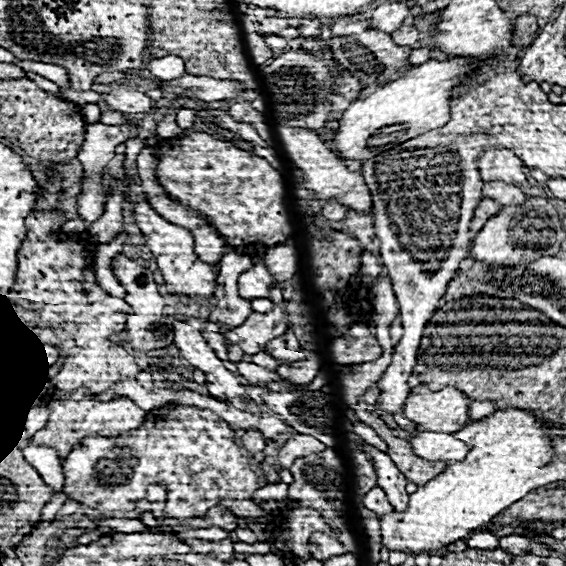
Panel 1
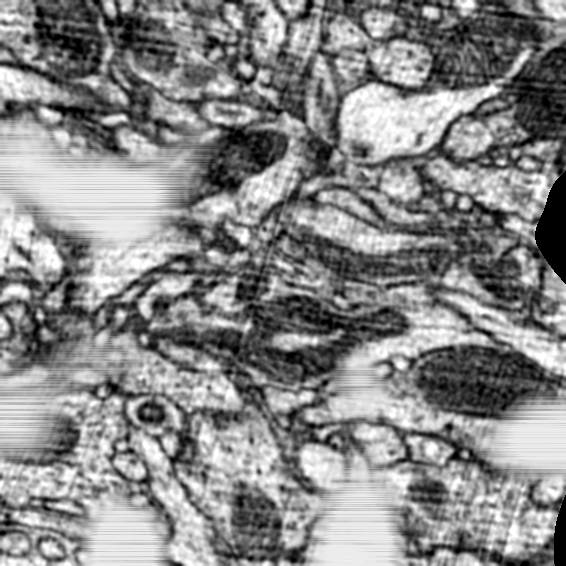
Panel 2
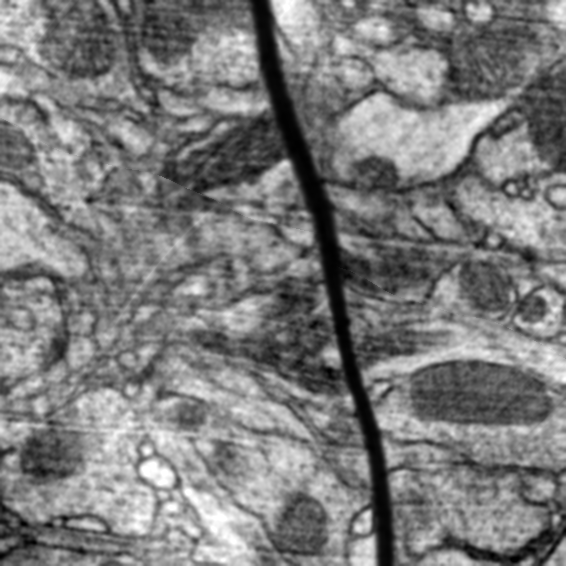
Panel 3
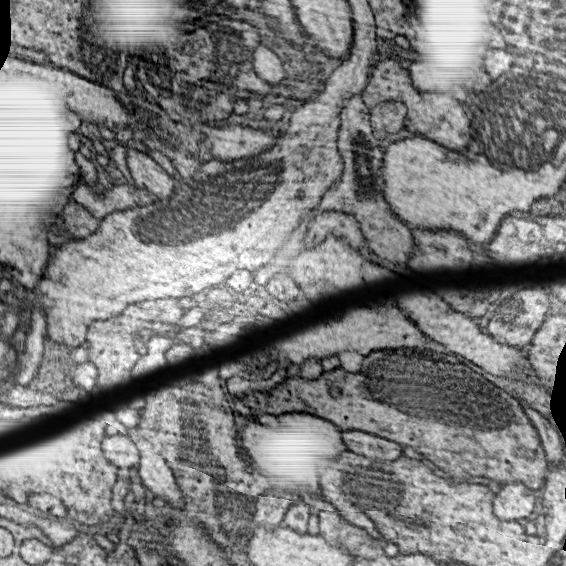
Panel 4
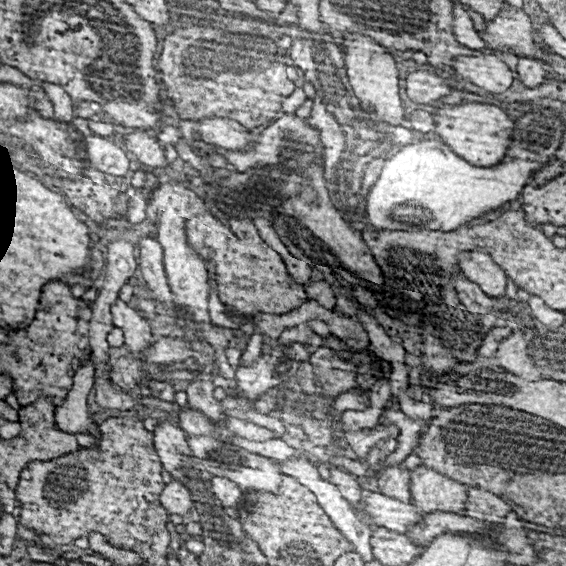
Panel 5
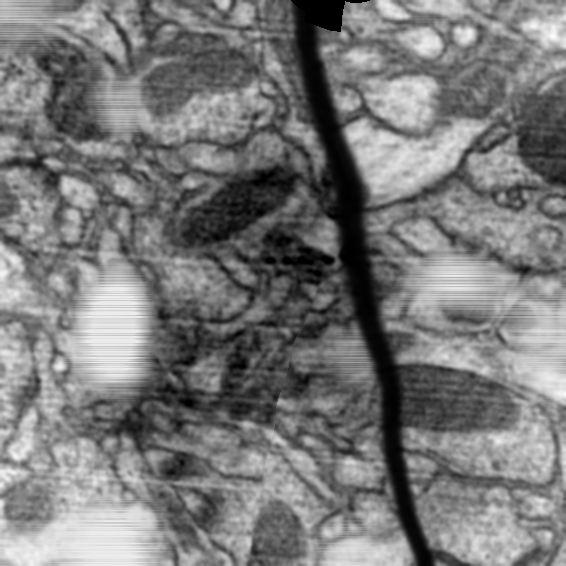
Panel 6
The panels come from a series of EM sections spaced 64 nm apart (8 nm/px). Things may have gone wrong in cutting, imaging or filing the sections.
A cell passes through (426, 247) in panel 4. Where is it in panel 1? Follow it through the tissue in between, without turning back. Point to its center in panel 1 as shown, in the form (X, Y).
(501, 164)

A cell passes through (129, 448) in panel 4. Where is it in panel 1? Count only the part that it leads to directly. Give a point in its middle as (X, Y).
(255, 443)

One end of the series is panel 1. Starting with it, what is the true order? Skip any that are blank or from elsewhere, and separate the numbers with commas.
1, 5, 6, 3, 2, 4

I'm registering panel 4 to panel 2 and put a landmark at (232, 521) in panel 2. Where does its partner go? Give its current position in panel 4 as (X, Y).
(218, 500)

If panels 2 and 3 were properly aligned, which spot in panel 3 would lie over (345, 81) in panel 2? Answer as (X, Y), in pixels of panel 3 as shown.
(349, 91)

